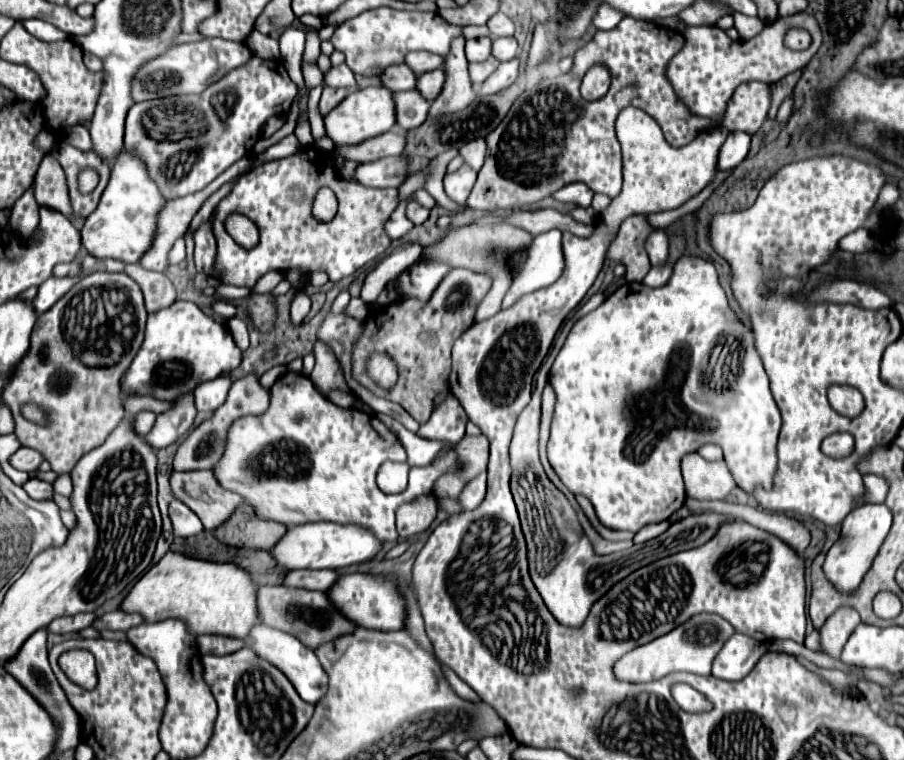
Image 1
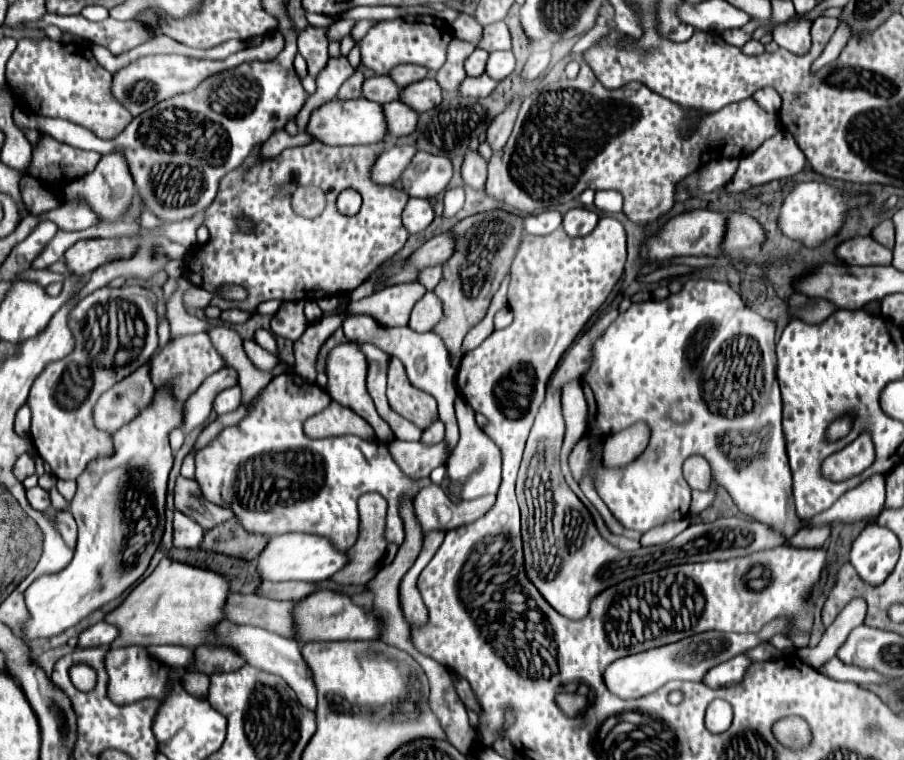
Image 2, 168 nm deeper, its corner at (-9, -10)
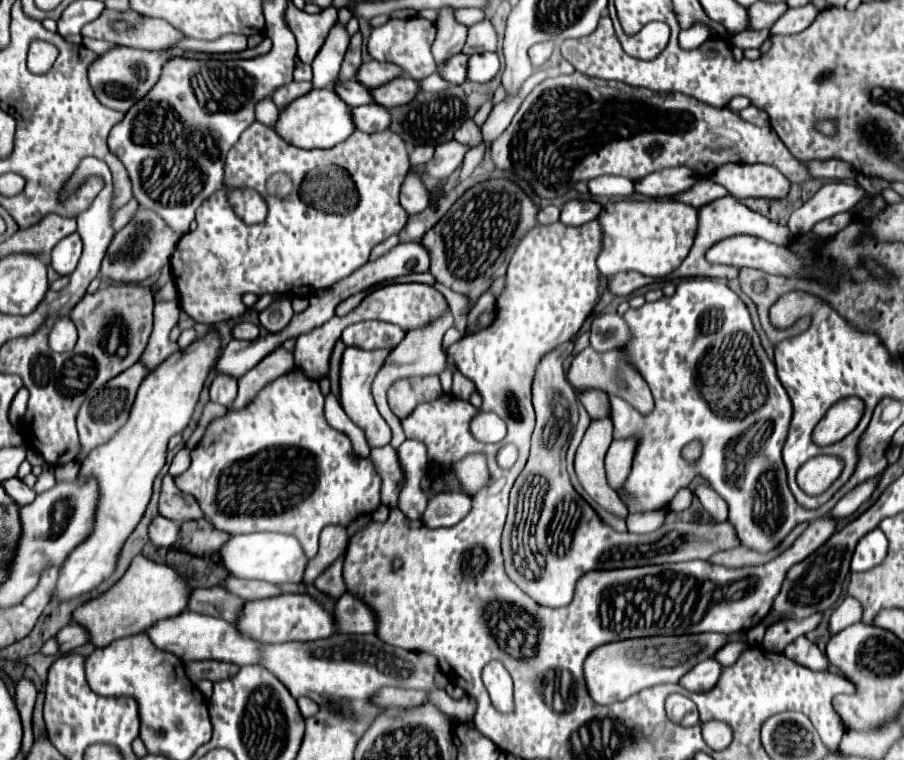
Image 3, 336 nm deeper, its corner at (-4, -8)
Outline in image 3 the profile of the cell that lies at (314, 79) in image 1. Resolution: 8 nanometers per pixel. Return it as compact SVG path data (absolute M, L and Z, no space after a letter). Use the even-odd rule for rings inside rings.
M290 1L290 7L286 11L286 23L296 35L298 41L298 57L302 63L312 63L314 55L320 51L322 43L326 41L326 35L334 27L338 19L336 7L326 7L318 15L308 15L300 9L296 9Z

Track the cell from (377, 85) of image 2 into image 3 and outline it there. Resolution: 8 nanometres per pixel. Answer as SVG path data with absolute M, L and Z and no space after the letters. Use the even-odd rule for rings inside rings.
M350 81L350 83L342 83L342 87L336 87L338 95L350 103L350 107L358 107L358 105L368 105L374 103L372 93L366 85L362 85L360 81Z

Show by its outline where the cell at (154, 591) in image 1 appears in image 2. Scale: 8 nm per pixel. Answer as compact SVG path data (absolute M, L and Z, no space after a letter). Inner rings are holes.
M163 557L159 565L153 569L153 573L145 577L139 585L135 585L133 591L125 597L125 601L119 607L115 607L111 613L105 615L105 621L119 629L119 637L111 643L111 647L117 649L117 647L129 647L129 645L141 645L141 647L183 645L183 647L195 649L199 645L211 645L215 623L225 619L223 605L225 605L227 593L229 593L229 581L223 575Z

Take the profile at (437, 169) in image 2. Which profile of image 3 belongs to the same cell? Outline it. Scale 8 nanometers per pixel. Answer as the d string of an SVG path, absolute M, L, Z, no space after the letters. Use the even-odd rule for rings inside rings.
M458 141L442 143L442 147L436 147L434 157L426 163L424 173L434 179L448 179L462 163L464 153L466 153L466 147L462 147Z

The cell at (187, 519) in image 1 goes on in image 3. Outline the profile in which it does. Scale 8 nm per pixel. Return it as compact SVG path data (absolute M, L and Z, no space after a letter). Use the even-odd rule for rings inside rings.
M156 517L150 525L150 541L156 547L172 547L180 539L180 525L172 519Z

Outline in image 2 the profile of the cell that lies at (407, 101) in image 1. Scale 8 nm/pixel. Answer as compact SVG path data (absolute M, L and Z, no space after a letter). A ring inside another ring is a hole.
M393 101L383 105L383 113L387 117L387 137L403 137L415 131L417 113L401 101Z

